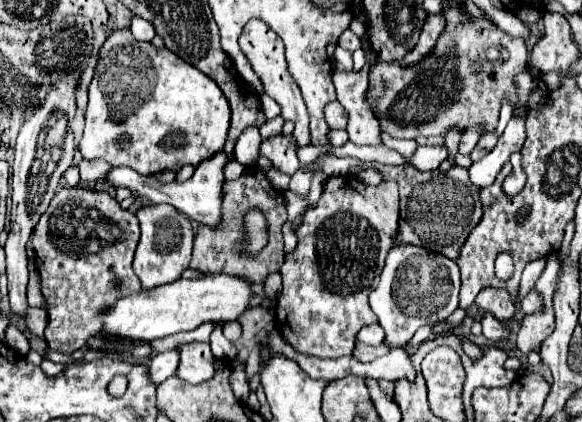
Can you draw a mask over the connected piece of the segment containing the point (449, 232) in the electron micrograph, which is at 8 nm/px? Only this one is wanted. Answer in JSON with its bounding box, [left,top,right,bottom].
[362,162,482,259]

